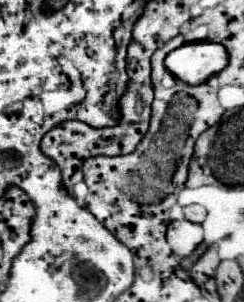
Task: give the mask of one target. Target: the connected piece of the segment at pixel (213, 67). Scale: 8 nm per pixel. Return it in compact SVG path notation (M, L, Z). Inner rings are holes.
M186 42L166 56L166 68L186 84L202 84L228 64L228 52L216 42Z

